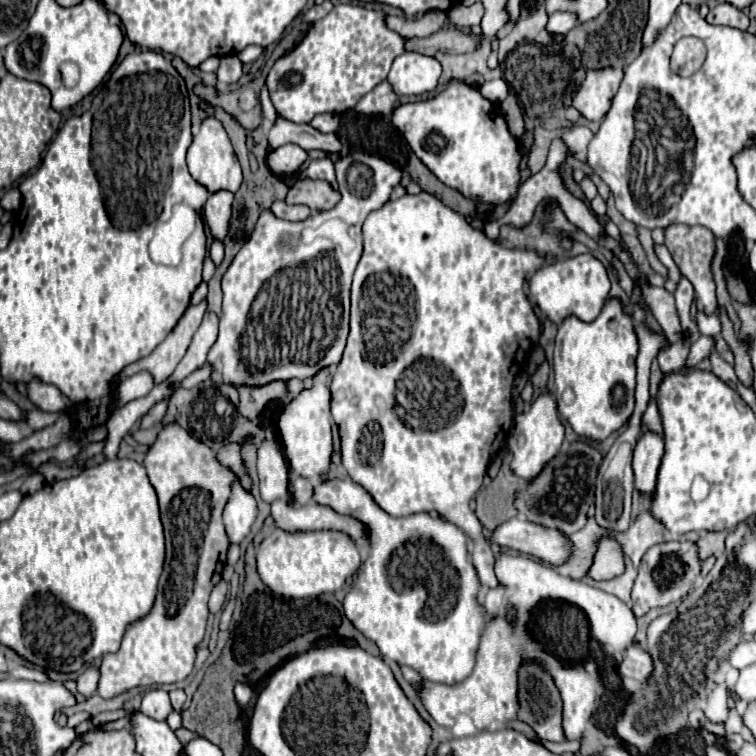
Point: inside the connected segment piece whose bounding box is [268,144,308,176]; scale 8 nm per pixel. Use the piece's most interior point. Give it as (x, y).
(280, 161)

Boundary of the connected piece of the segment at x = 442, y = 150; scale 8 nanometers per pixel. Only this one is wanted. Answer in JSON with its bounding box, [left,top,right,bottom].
[392,78,522,204]

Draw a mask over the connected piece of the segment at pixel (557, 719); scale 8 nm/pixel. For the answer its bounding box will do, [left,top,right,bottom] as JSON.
[520,664,562,742]

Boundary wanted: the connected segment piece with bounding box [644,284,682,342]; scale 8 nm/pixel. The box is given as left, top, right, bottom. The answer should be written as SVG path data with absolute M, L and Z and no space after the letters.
M644 286L644 300L658 324L662 326L666 338L670 342L682 340L682 326L678 318L678 310L674 304L674 296L668 290L656 288L656 286Z

